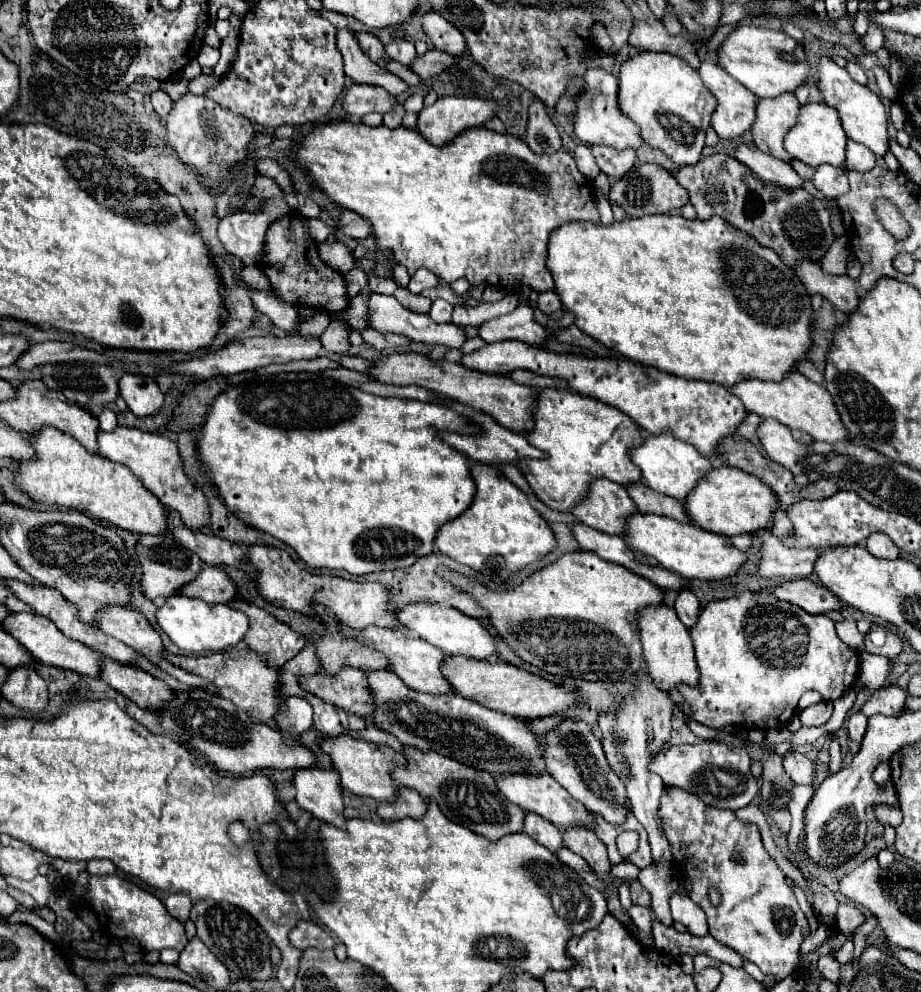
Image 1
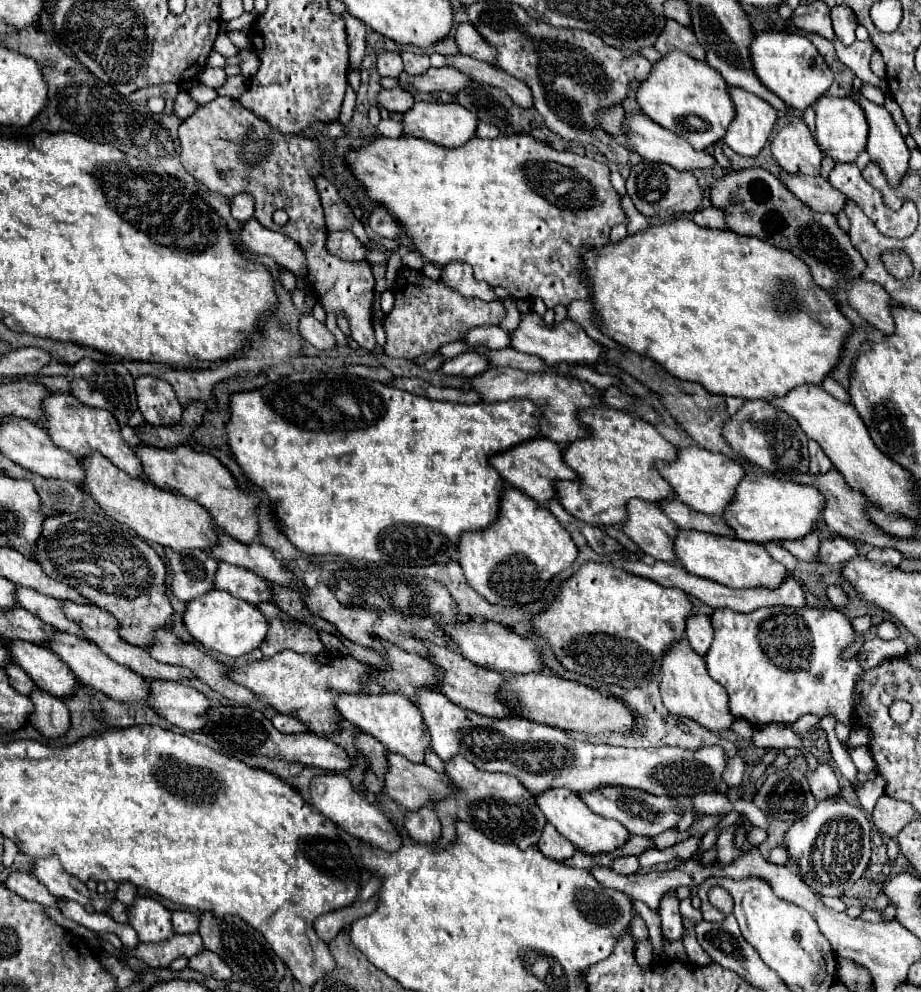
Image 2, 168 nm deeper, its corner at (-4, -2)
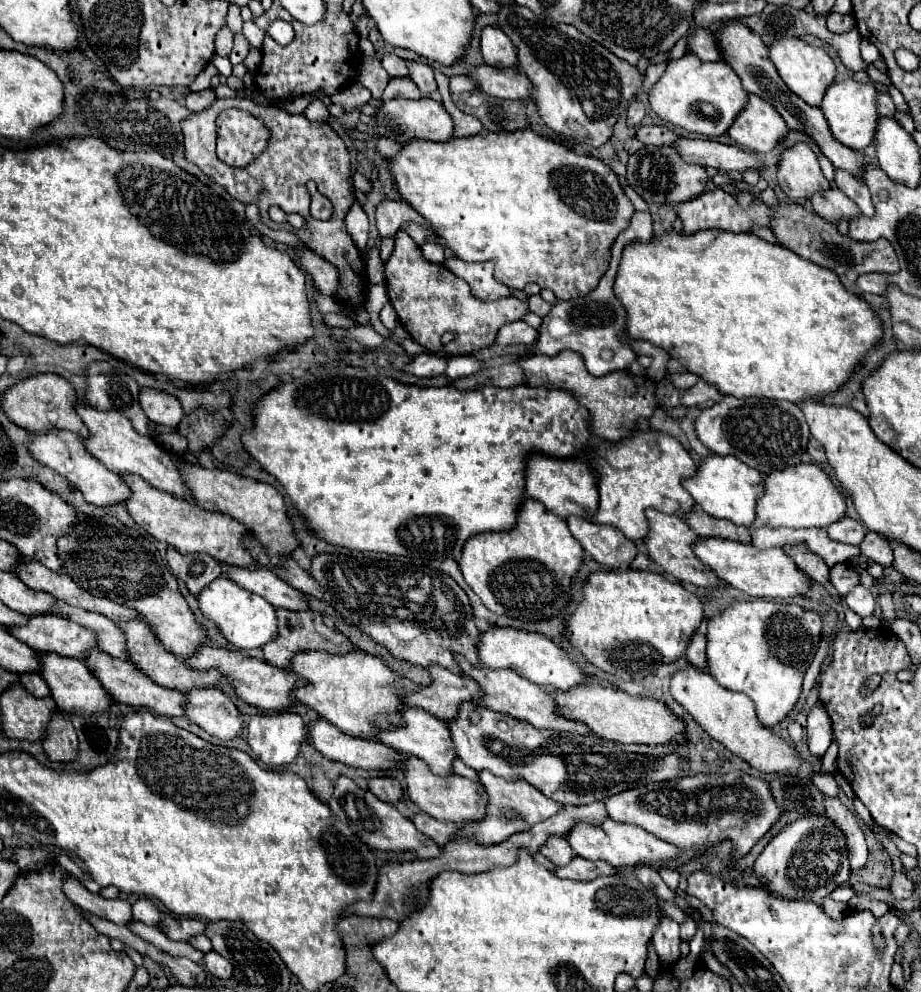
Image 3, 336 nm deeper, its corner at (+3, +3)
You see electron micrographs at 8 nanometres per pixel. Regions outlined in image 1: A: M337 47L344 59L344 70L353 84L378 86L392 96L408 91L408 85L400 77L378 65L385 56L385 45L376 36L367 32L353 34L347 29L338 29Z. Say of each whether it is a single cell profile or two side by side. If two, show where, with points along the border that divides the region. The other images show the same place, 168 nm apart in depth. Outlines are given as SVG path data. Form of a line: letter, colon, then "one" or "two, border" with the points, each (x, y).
A: two, border (355, 34), (354, 37), (359, 47), (377, 63)

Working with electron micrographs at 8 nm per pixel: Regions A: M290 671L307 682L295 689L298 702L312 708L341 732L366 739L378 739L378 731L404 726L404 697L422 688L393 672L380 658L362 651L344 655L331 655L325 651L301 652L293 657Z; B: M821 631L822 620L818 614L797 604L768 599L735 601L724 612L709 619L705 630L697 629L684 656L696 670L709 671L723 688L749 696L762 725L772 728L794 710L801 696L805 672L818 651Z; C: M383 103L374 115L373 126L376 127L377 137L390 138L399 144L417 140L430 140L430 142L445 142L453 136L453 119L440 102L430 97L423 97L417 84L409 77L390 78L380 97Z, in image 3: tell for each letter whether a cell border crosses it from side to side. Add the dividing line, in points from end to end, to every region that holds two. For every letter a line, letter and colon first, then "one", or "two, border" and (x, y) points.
A: one
B: two, border (705, 628), (705, 655), (708, 670)
C: two, border (423, 97), (419, 99), (392, 97), (383, 101)

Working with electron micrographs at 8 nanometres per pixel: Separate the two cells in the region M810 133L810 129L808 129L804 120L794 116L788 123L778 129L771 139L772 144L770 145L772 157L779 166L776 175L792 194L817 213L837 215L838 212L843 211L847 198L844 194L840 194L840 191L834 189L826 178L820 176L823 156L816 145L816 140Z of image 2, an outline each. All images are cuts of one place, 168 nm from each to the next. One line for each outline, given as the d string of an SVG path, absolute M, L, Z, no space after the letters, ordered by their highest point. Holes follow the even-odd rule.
M792 117L778 129L770 145L777 165L789 173L820 176L823 156L804 120Z
M781 168L778 169L776 175L792 194L817 213L837 215L838 212L843 211L846 196L834 189L826 178L789 173Z

